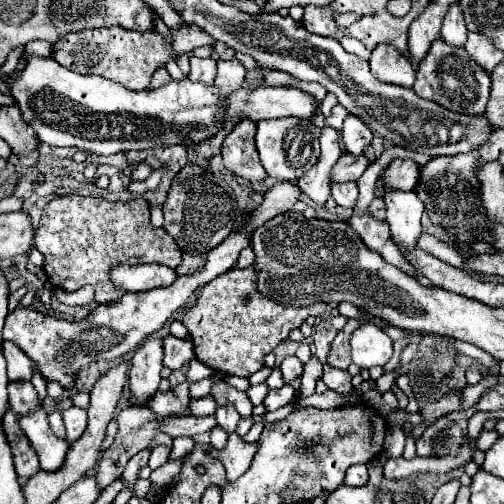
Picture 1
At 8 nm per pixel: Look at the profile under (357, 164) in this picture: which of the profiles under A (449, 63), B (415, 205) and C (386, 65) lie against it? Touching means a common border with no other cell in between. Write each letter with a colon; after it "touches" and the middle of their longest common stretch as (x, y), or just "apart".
A: apart
B: apart
C: apart

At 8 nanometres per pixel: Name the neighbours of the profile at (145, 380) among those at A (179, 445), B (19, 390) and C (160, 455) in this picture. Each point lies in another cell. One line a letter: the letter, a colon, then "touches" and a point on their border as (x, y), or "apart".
A: apart
B: apart
C: apart

